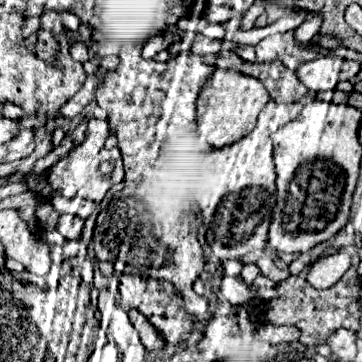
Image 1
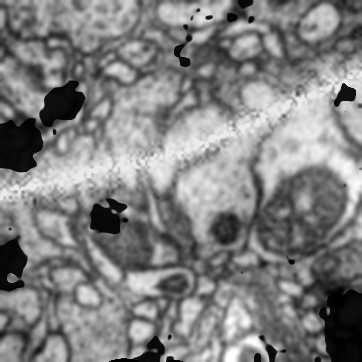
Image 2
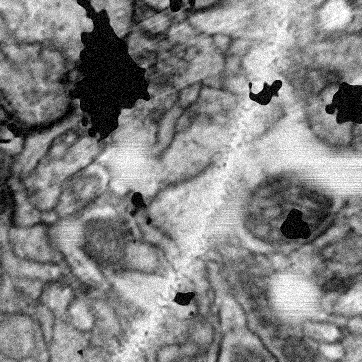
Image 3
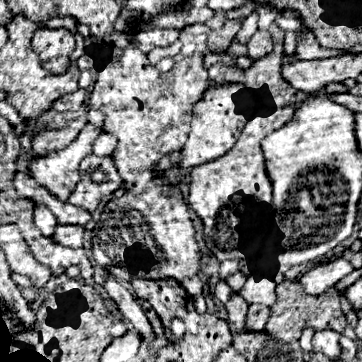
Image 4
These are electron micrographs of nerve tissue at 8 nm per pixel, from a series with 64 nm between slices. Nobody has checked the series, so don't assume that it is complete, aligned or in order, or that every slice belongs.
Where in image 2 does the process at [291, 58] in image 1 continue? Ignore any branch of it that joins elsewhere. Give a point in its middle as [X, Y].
[246, 47]

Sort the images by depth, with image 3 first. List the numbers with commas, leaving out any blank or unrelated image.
3, 2, 4, 1

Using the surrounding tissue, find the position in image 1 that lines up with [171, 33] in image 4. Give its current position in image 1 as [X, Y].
[173, 28]

